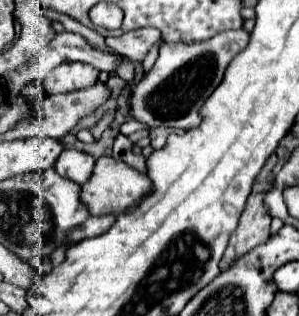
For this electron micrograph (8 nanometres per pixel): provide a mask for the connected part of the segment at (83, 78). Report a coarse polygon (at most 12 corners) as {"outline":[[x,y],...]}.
{"outline":[[60,63],[44,77],[46,93],[92,87],[98,69]]}

